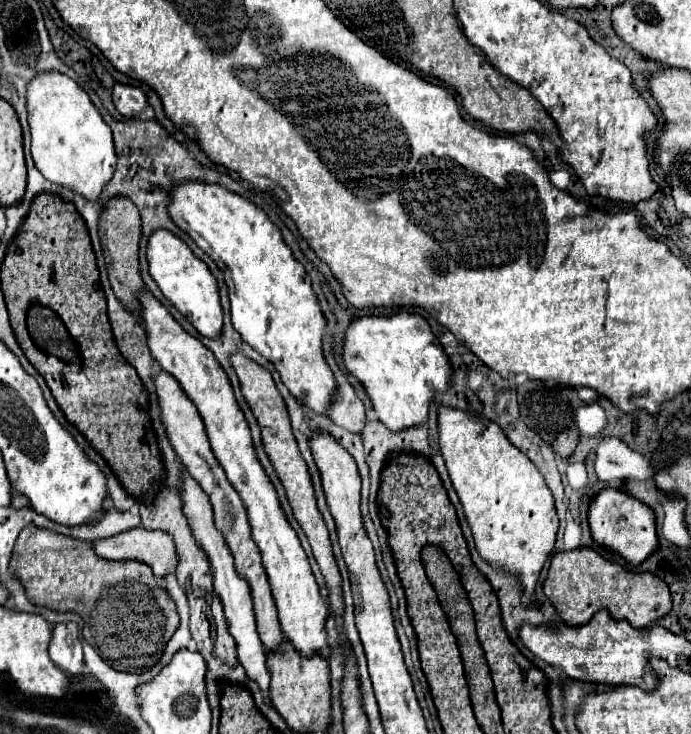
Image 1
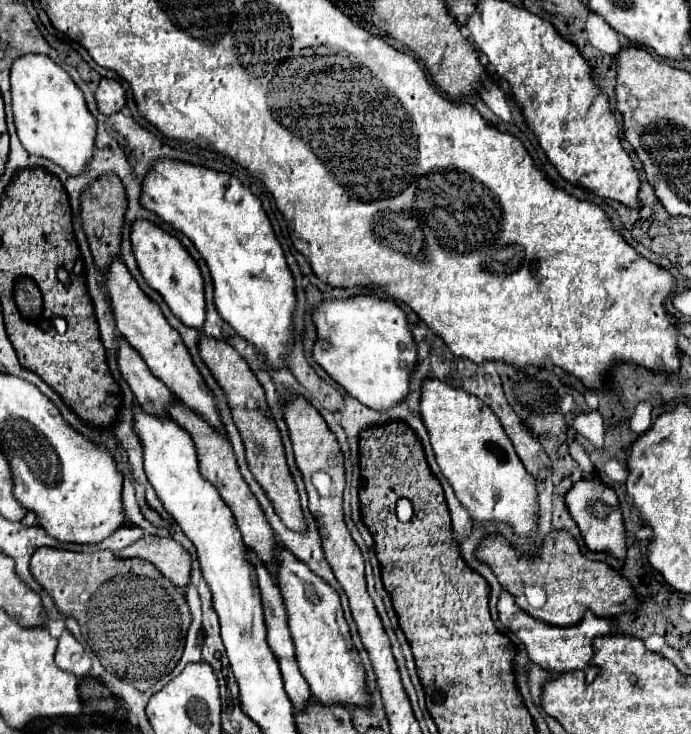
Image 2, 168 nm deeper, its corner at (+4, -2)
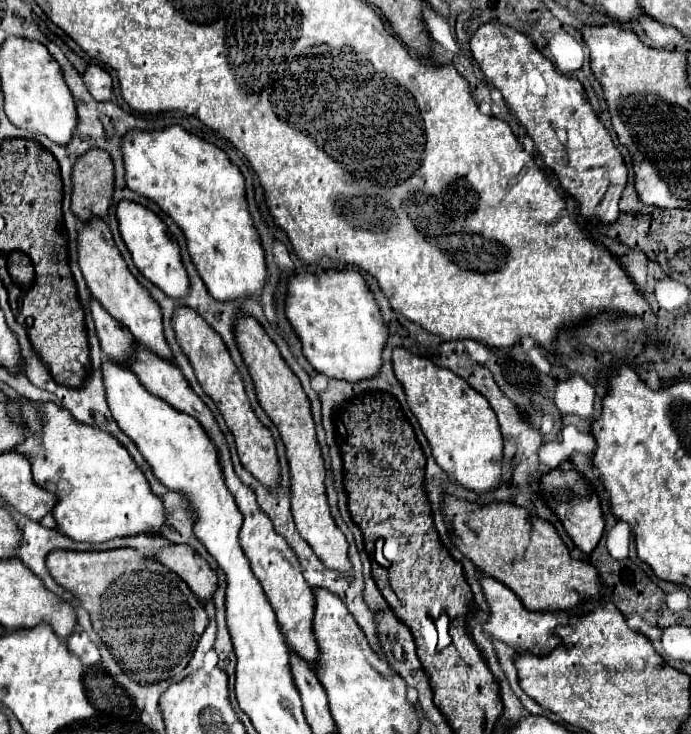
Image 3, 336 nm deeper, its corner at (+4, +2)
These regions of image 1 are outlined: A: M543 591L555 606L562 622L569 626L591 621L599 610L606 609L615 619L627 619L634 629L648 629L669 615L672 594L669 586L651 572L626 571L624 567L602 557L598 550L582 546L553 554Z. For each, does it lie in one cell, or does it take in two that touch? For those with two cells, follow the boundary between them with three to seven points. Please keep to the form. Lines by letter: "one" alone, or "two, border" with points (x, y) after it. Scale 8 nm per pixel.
A: one

